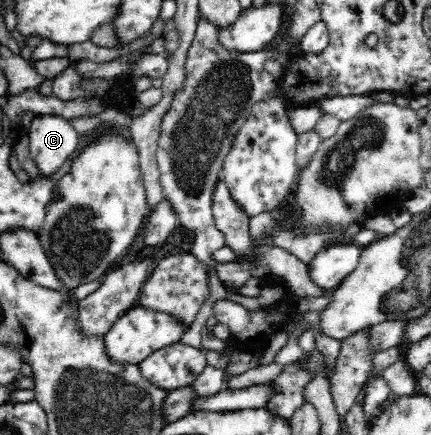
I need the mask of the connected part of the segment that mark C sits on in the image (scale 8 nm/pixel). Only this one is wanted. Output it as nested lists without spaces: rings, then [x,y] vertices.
[[[52,113],[34,115],[27,132],[30,156],[44,174],[44,179],[52,176],[52,172],[56,172],[68,160],[68,157],[78,150],[78,145],[84,142],[84,138],[78,135],[69,119]]]

